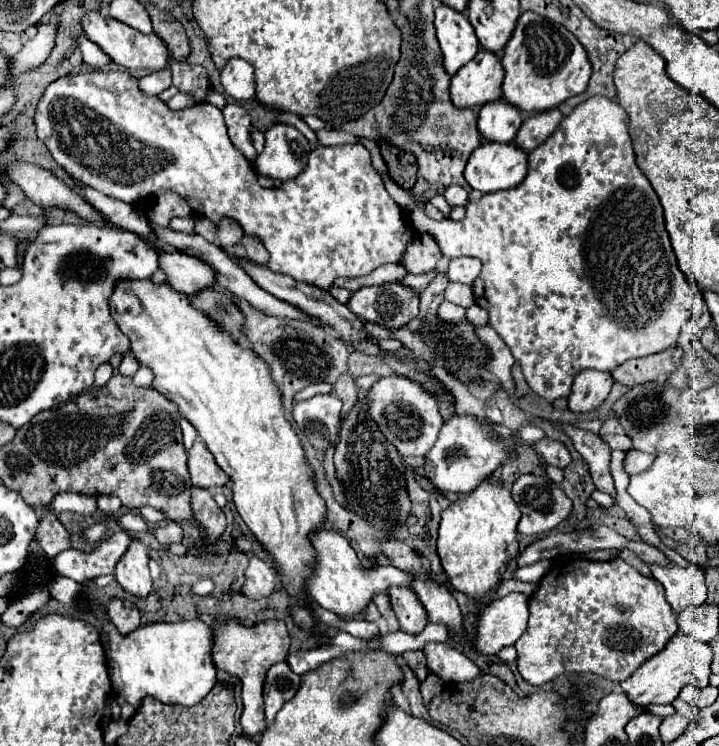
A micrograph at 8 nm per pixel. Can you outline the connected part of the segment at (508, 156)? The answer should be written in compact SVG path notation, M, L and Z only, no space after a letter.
M484 141L478 149L474 149L474 153L468 159L468 165L464 169L464 177L470 183L472 189L478 189L482 193L490 193L490 191L500 191L500 189L512 189L516 185L520 185L520 181L526 177L528 171L528 153L520 151L518 145L514 143L490 143Z

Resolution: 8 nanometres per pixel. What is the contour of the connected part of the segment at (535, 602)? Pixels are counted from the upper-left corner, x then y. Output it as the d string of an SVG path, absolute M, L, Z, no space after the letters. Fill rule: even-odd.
M574 557L552 565L530 597L528 629L514 643L518 651L518 671L530 685L544 685L564 673L594 673L612 683L620 683L646 659L660 653L676 631L676 613L664 597L664 587L656 579L640 575L626 561L588 561Z

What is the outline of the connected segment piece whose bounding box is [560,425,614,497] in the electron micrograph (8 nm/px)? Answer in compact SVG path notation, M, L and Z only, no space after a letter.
M560 425L560 427L568 433L576 451L590 465L590 475L596 489L608 491L614 497L614 485L612 485L612 475L610 475L610 447L606 445L606 441L600 435L576 429L572 425Z

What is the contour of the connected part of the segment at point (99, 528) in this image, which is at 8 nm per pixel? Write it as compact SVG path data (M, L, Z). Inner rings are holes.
M100 521L100 523L94 523L92 527L88 527L86 531L84 531L84 537L86 537L86 541L88 543L96 543L96 541L100 541L100 537L104 535L104 523Z

